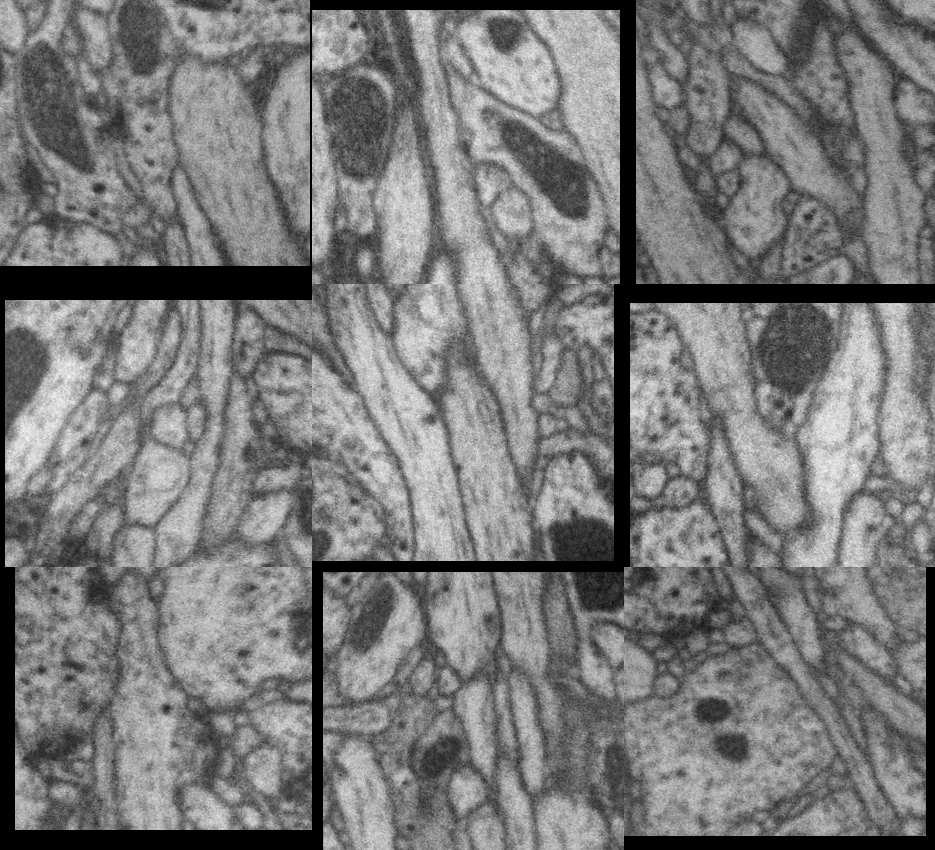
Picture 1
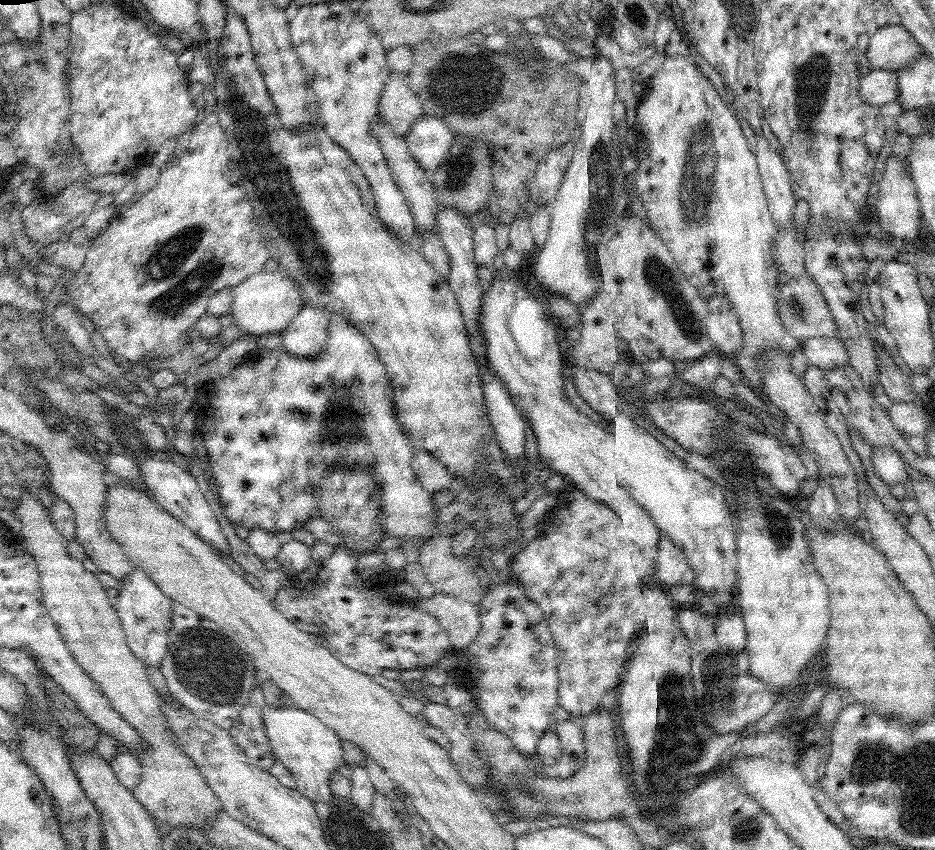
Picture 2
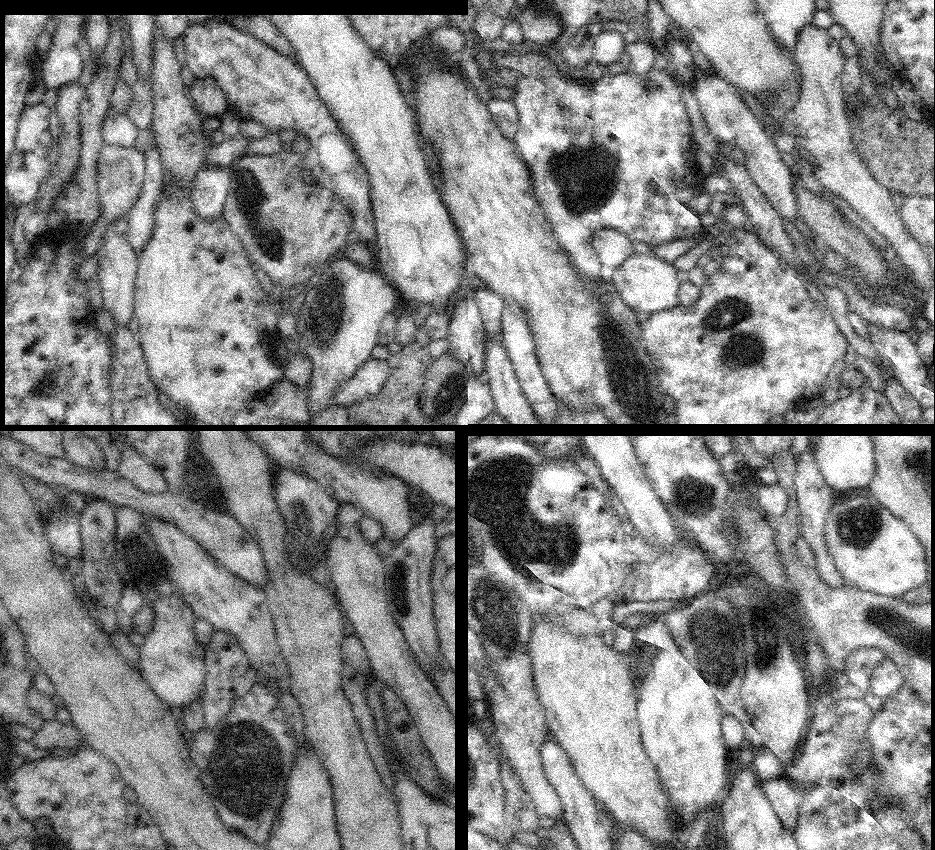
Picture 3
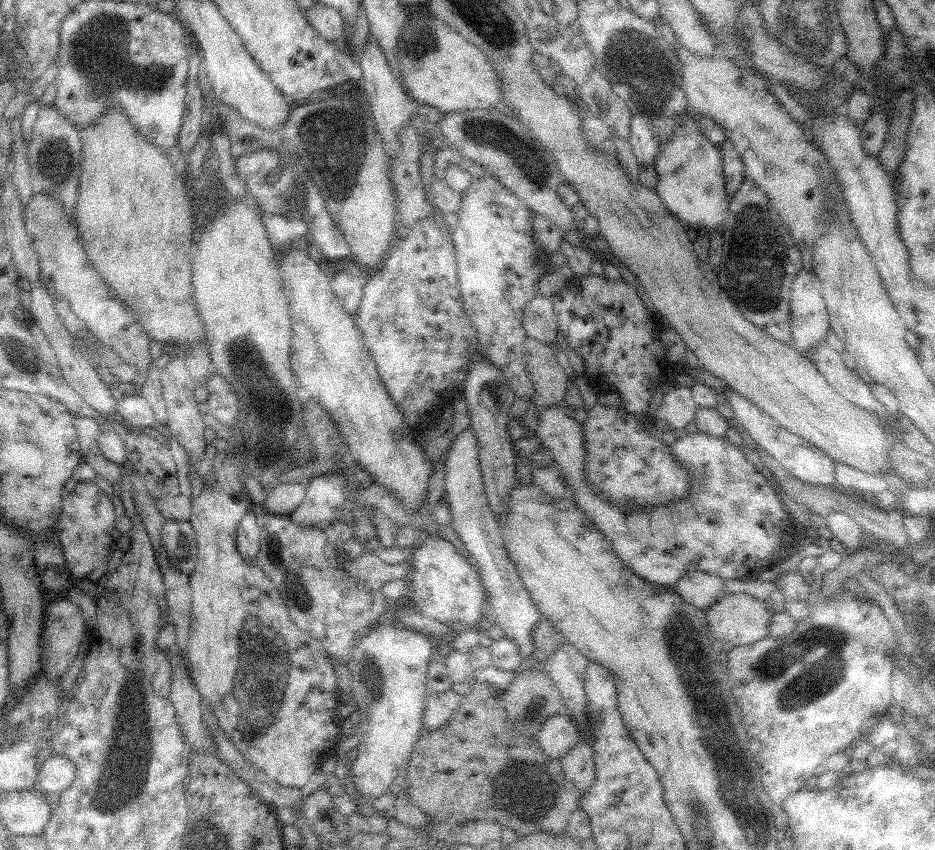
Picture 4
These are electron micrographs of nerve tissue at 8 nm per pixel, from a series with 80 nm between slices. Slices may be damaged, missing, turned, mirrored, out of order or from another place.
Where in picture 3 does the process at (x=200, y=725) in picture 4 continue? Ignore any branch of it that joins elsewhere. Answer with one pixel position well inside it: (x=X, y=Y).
(x=117, y=272)

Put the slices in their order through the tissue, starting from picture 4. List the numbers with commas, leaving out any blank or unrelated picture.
4, 2, 3, 1

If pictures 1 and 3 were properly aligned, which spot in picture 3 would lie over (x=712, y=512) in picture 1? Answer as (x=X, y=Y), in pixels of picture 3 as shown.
(x=672, y=68)

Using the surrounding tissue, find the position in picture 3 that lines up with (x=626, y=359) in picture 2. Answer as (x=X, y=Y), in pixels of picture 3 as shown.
(x=313, y=167)

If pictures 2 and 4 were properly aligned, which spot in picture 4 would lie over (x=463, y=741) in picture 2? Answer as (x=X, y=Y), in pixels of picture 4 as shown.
(x=543, y=193)

